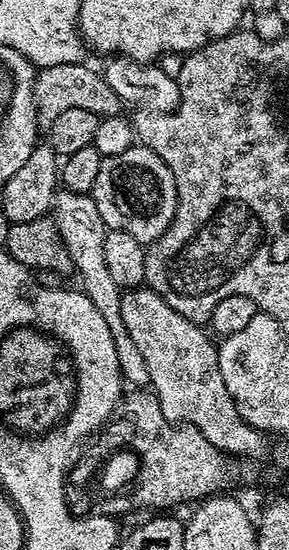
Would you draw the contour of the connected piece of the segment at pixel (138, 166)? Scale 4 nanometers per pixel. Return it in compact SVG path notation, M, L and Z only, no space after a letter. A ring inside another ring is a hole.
M134 145L126 153L104 156L90 196L101 213L107 230L121 230L147 245L166 233L176 212L176 186L166 161L148 147Z

